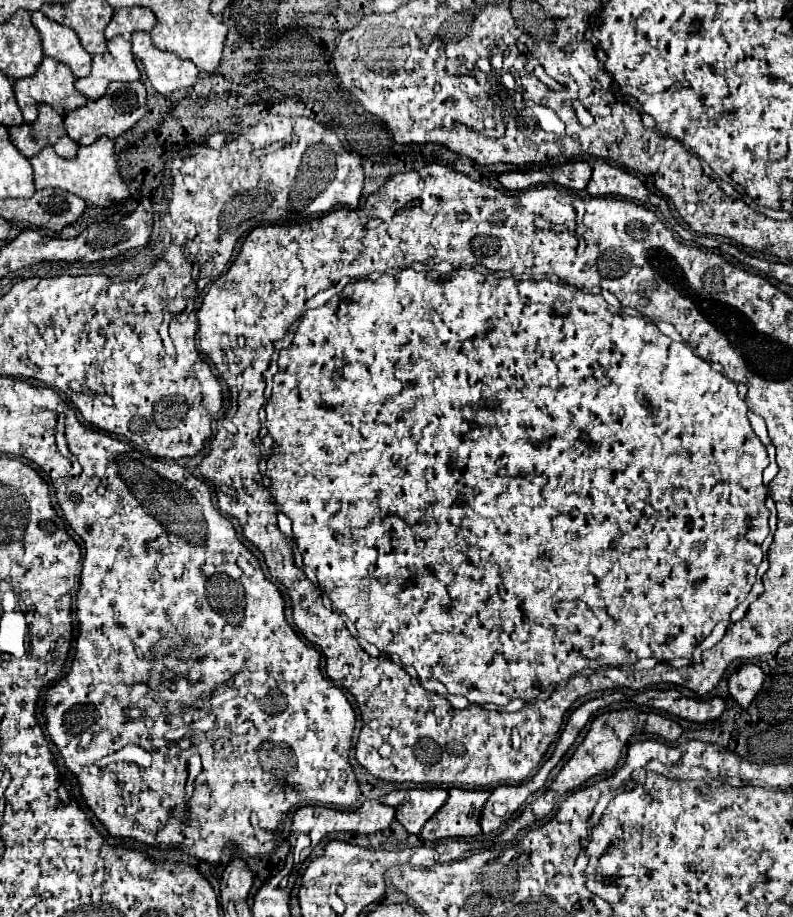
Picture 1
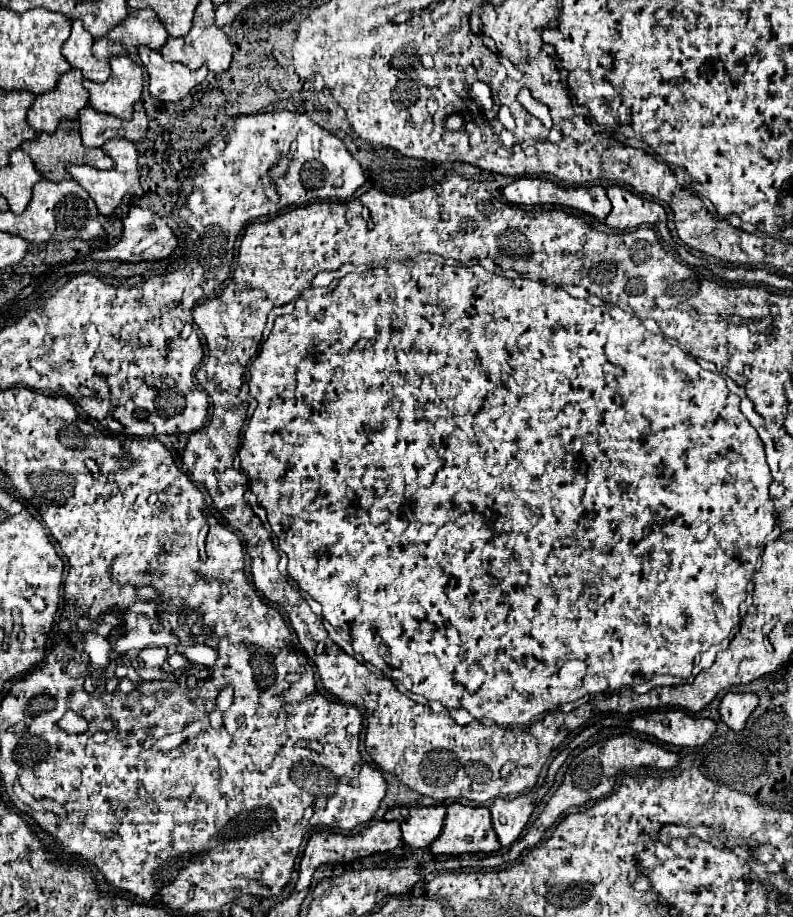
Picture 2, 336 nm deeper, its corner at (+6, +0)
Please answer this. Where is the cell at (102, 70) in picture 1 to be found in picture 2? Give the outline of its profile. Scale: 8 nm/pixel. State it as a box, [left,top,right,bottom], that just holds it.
[83,55,143,119]

